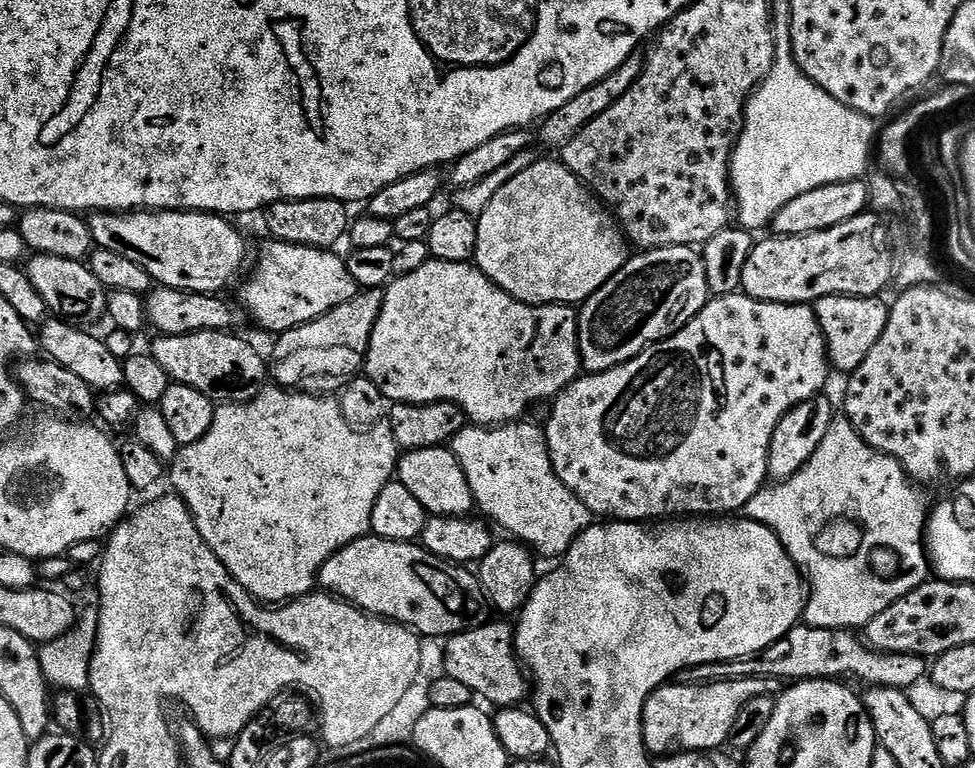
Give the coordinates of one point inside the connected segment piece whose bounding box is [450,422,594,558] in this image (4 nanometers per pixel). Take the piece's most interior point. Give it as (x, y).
(508, 468)

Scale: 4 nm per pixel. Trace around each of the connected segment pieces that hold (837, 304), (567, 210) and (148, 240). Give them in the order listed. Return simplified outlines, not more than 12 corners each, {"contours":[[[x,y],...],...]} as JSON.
{"contours":[[[827,296],[814,307],[835,371],[850,374],[886,330],[889,305]],[[559,159],[476,221],[476,267],[515,300],[583,305],[630,259]],[[99,212],[93,243],[161,287],[215,295],[248,246],[229,219]]]}

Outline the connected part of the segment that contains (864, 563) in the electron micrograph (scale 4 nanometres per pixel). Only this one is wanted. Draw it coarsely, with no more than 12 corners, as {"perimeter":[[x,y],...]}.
{"perimeter":[[833,419],[753,521],[803,623],[860,630],[926,583],[926,508]]}

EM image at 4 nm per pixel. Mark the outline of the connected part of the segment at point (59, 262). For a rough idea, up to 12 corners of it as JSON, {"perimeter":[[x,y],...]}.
{"perimeter":[[36,254],[26,264],[49,313],[96,326],[108,292],[87,263]]}

